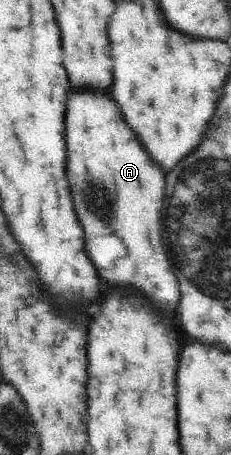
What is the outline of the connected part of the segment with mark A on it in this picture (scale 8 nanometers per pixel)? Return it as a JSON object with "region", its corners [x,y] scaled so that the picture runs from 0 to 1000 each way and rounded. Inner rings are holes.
{"region":[[[303,198],[286,224],[277,277],[286,277],[277,286],[286,325],[294,325],[286,387],[312,409],[312,431],[329,431],[320,435],[329,470],[372,514],[372,549],[390,558],[398,580],[416,585],[424,602],[450,615],[554,633],[571,624],[580,633],[615,637],[693,681],[753,686],[779,659],[779,637],[771,637],[762,602],[736,593],[736,576],[701,545],[693,457],[710,444],[710,378],[693,360],[649,347],[649,338],[606,316],[589,295],[554,281],[502,220],[468,202]]]}

